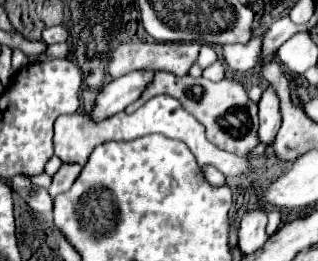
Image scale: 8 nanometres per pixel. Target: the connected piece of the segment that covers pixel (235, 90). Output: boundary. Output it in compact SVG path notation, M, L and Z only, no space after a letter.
M156 72L154 82L144 90L144 94L140 96L140 100L136 100L134 104L128 106L128 112L138 110L142 104L146 104L150 98L158 96L158 94L170 94L172 98L180 100L182 106L196 116L198 122L204 124L206 128L206 136L212 144L216 144L218 148L226 150L226 152L234 152L238 156L250 156L250 152L260 144L258 142L258 132L256 132L256 118L258 118L258 110L256 104L248 98L244 86L240 82L226 82L228 78L224 78L224 82L210 82L204 76L200 78L192 78L190 74L186 76L174 76L170 72Z

